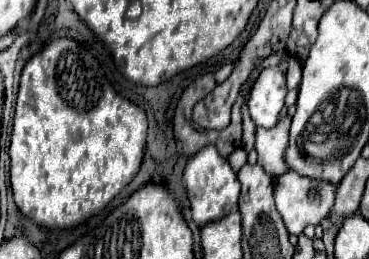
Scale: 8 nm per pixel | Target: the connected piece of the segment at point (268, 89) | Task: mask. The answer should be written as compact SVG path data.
M277 67L263 69L249 97L249 115L253 123L265 129L275 127L277 117L285 105L285 95L287 95L285 75Z

